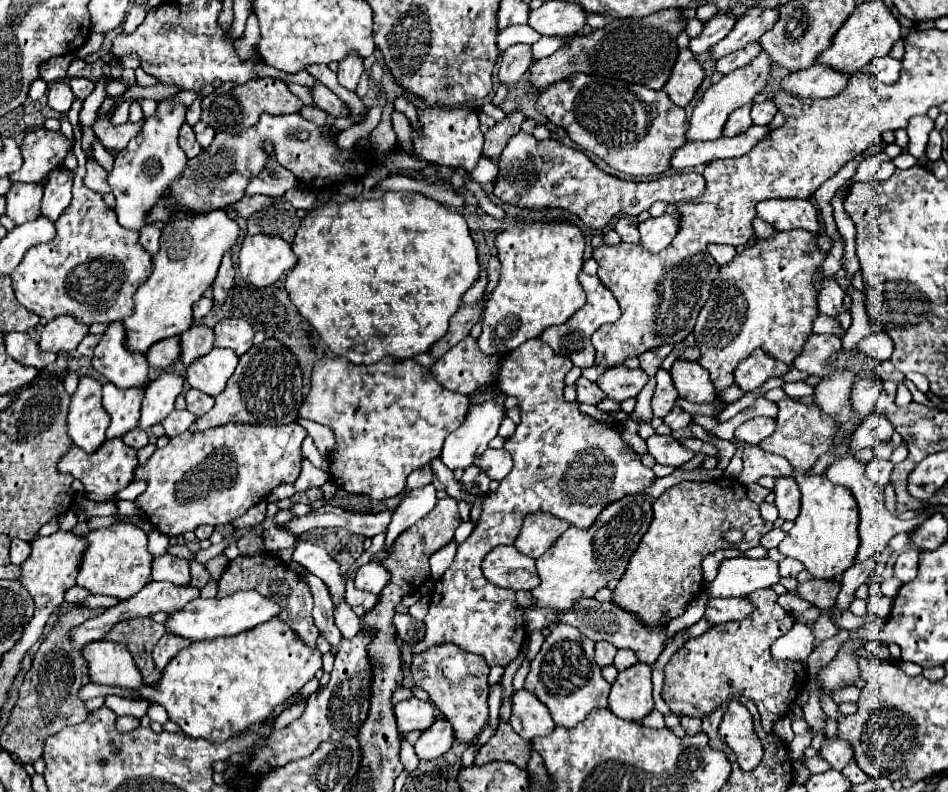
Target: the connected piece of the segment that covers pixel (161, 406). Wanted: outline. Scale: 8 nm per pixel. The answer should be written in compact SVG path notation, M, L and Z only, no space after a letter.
M162 373L146 389L142 399L142 417L138 427L148 429L174 411L174 401L182 393L184 377L180 373Z

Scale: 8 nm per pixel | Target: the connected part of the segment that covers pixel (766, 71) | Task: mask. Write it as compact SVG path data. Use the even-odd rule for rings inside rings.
M760 53L752 63L728 73L722 81L718 81L708 91L704 91L702 99L696 103L694 113L690 117L690 123L686 129L686 141L712 141L712 139L722 137L722 127L728 115L736 107L752 103L752 99L764 89L768 77L770 77L770 59L766 57L766 53Z

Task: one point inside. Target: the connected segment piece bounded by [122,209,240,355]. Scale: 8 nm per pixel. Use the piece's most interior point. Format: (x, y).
(191, 249)

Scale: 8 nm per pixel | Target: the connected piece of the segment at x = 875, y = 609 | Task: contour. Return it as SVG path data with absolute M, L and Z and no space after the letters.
M880 595L880 597L870 597L868 599L868 615L874 615L878 619L888 619L890 615L890 605L892 605L892 599Z

